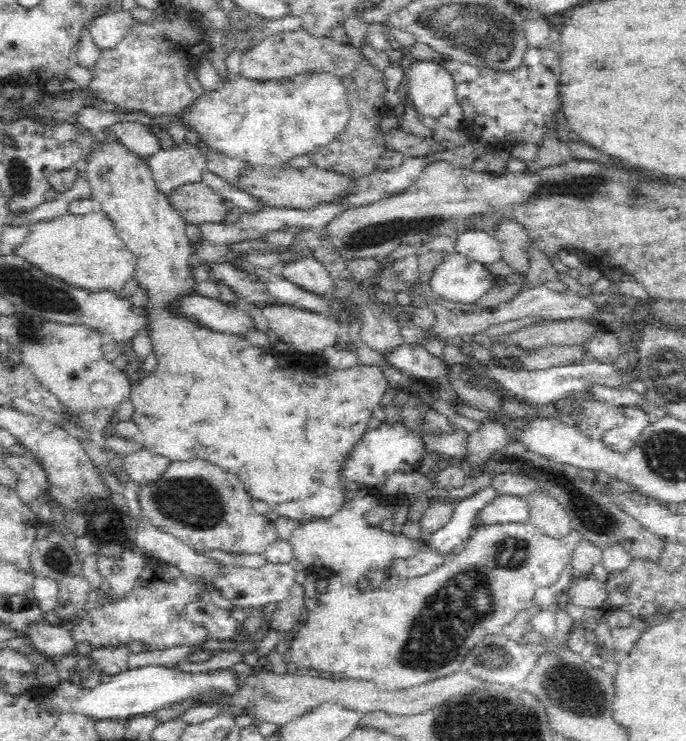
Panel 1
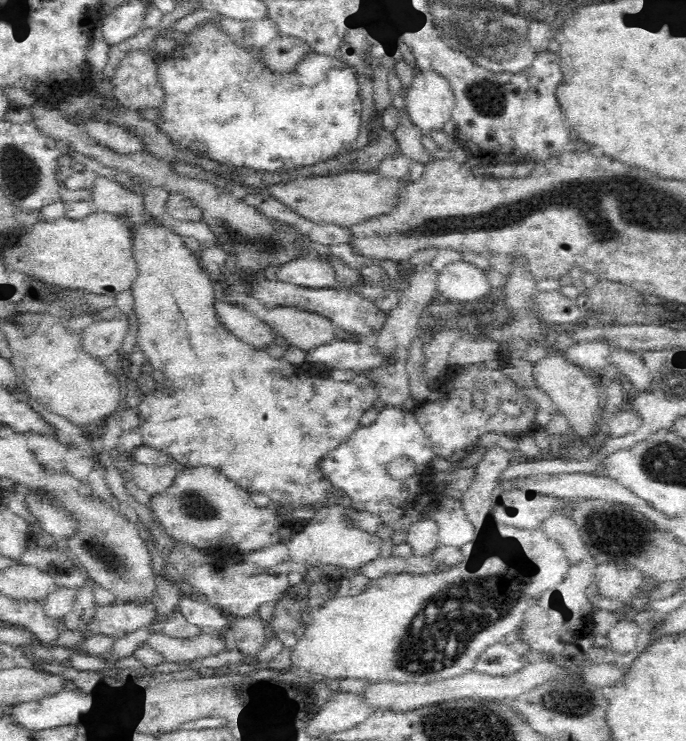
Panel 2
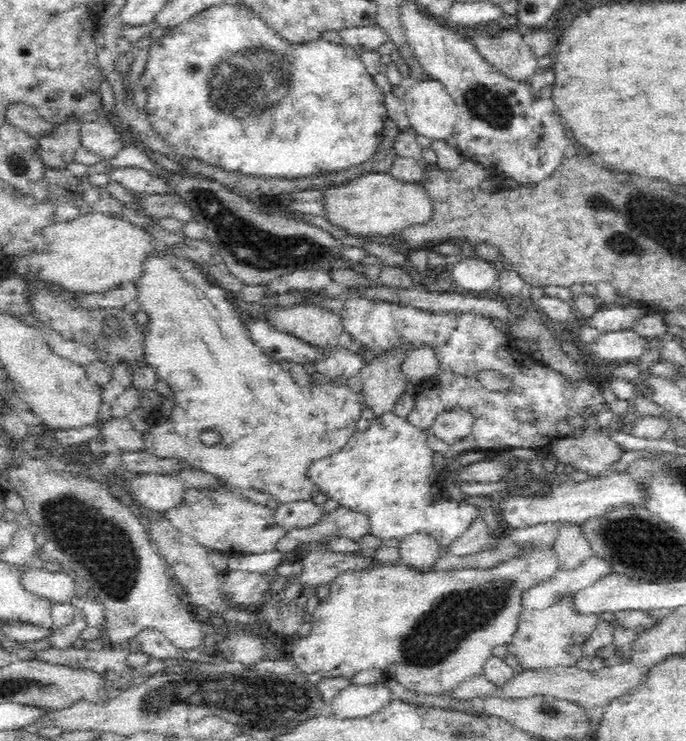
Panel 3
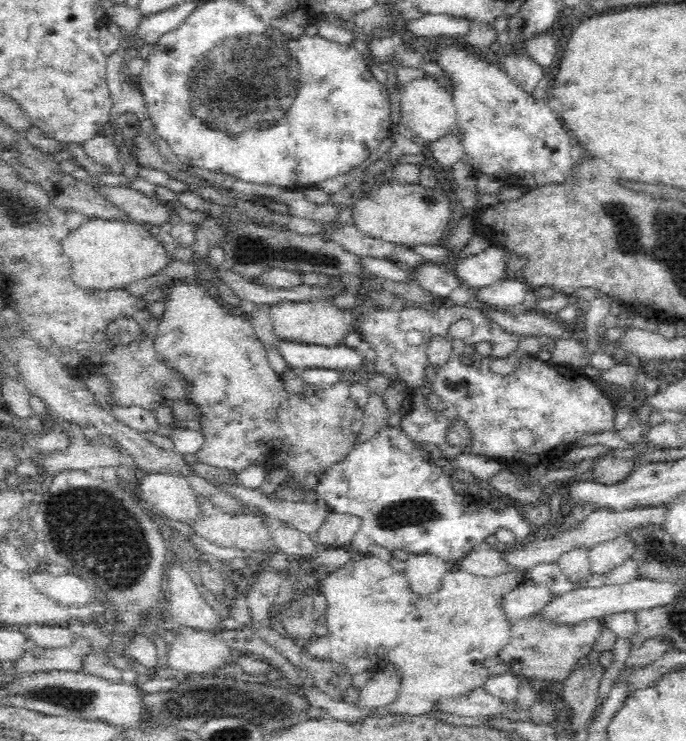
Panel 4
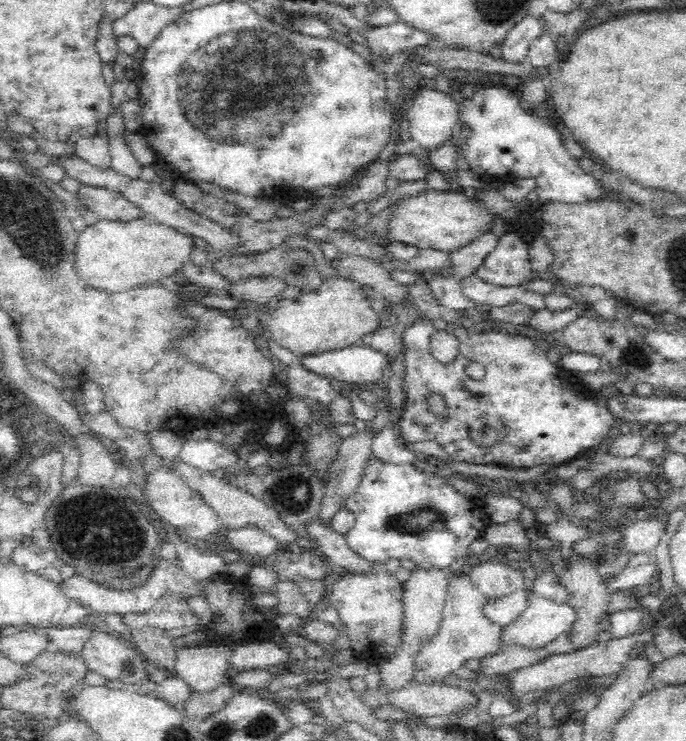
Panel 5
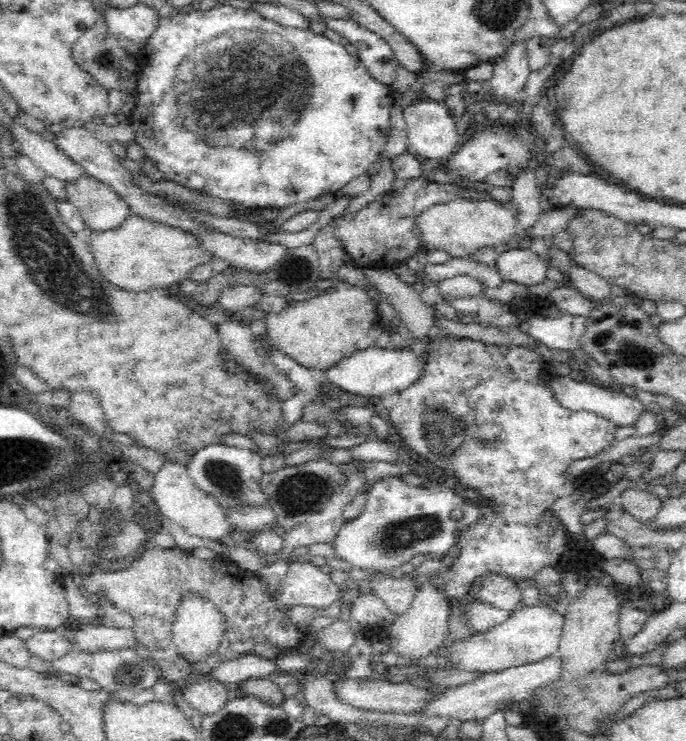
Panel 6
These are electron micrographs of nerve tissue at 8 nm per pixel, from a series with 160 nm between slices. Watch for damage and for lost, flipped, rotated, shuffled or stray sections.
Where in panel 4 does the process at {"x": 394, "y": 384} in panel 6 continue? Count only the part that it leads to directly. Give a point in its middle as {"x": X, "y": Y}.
{"x": 343, "y": 358}

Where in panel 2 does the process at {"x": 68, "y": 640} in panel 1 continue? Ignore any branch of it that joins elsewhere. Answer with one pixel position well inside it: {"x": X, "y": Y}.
{"x": 28, "y": 615}

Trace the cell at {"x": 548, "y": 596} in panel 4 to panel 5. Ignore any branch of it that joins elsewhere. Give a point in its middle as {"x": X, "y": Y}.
{"x": 505, "y": 611}

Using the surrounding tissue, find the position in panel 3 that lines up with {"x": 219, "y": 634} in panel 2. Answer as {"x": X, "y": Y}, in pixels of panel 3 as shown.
{"x": 217, "y": 632}

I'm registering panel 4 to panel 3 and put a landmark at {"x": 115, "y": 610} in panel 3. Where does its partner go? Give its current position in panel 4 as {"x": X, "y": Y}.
{"x": 118, "y": 613}

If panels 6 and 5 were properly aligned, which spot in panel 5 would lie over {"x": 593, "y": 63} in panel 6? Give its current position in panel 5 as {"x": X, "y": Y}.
{"x": 593, "y": 63}

